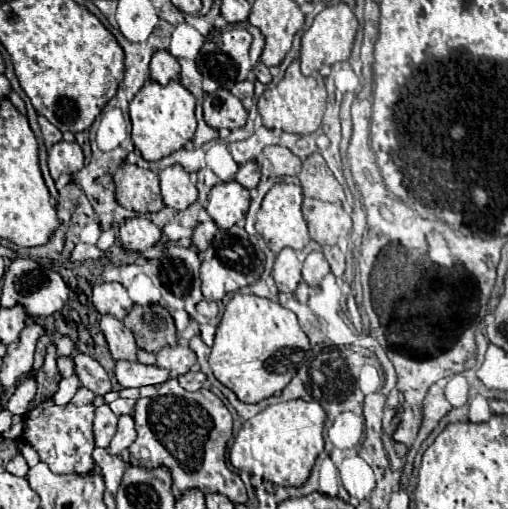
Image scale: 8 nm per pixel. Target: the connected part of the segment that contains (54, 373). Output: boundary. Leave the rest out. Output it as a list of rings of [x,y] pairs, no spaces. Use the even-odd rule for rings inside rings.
[[[48,346],[48,354],[46,354],[46,362],[44,366],[38,370],[36,374],[36,382],[38,382],[38,392],[34,396],[34,400],[30,402],[28,410],[32,410],[34,406],[42,404],[44,400],[48,400],[56,390],[58,390],[58,384],[60,384],[62,376],[58,372],[58,366],[56,366],[56,346]]]

